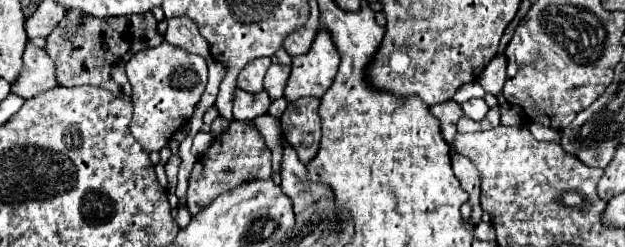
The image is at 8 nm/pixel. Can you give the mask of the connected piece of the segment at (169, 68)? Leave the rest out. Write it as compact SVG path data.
M164 41L154 49L144 49L132 55L126 63L126 75L132 85L134 103L130 133L144 151L160 151L178 129L188 125L192 111L206 89L206 61L196 53L186 53L184 49L178 49Z

